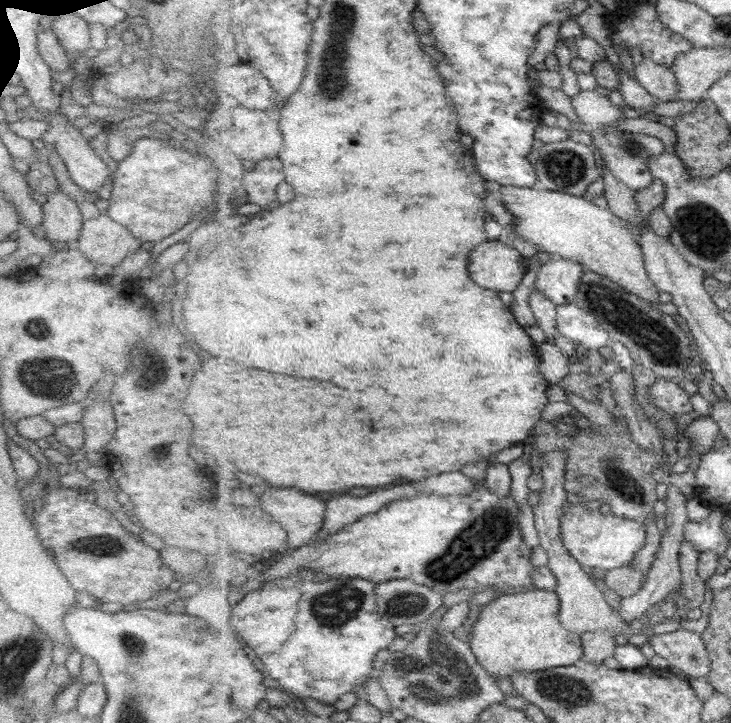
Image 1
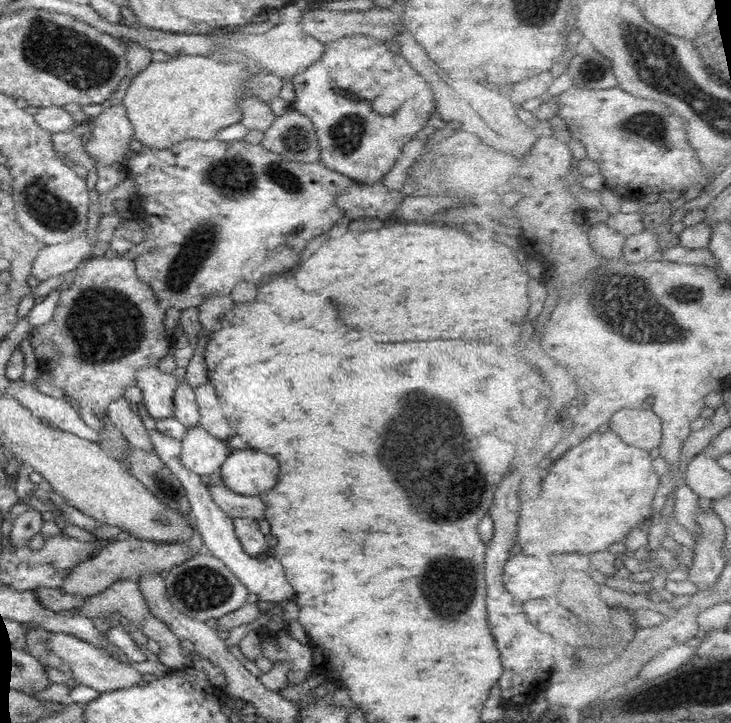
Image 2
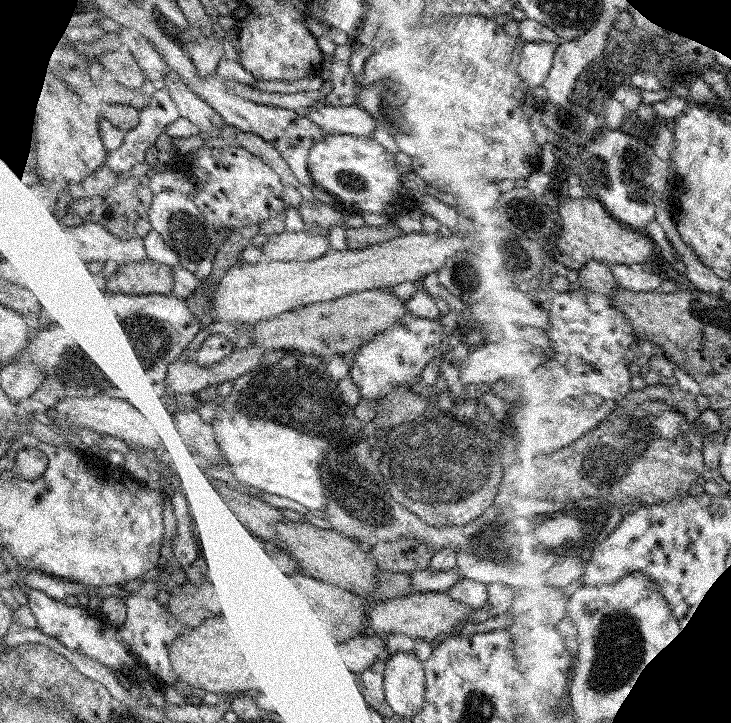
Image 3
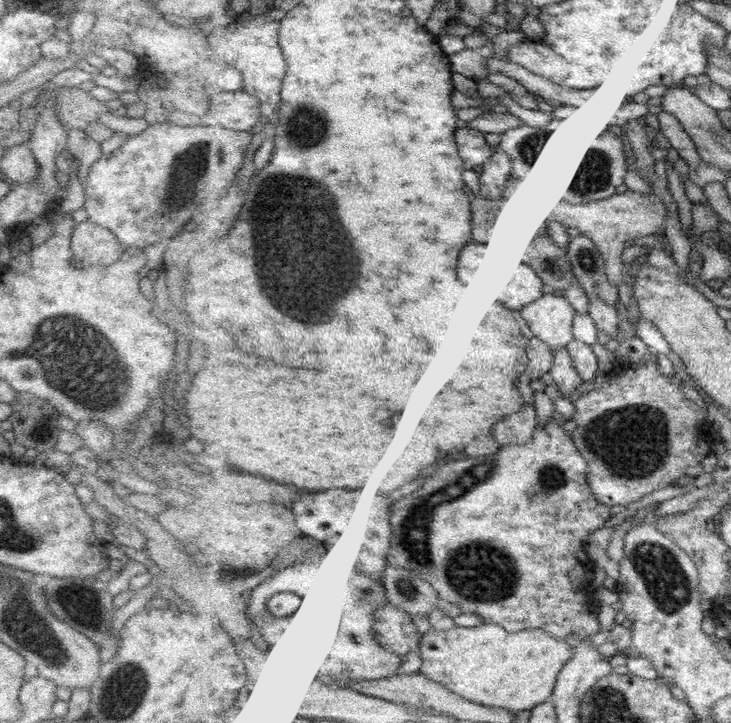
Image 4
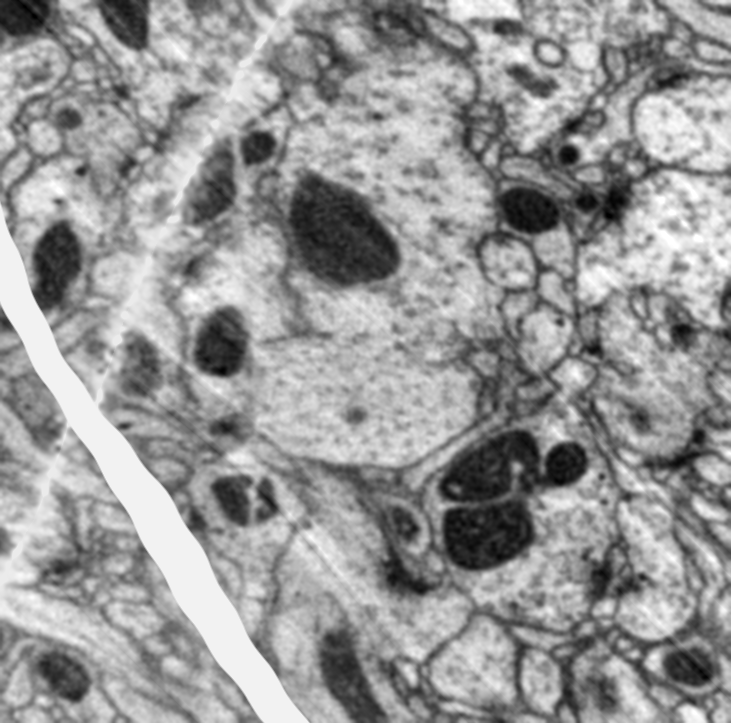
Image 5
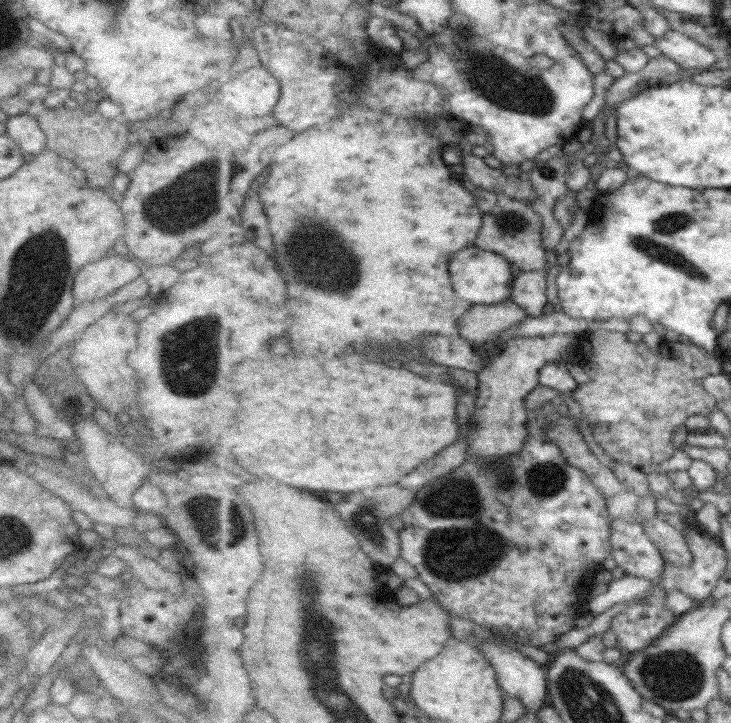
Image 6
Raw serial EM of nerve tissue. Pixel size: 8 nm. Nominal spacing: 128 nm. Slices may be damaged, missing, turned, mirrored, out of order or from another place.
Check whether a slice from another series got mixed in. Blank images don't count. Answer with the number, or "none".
3

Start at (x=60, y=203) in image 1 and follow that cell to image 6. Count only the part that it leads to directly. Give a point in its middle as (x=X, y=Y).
(x=23, y=131)

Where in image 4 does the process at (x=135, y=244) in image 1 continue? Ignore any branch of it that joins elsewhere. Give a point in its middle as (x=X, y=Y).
(x=92, y=245)

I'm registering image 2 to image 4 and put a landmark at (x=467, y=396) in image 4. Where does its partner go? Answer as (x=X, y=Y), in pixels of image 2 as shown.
(x=271, y=349)

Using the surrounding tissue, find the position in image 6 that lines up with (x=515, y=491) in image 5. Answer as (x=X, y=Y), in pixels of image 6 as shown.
(x=492, y=509)

